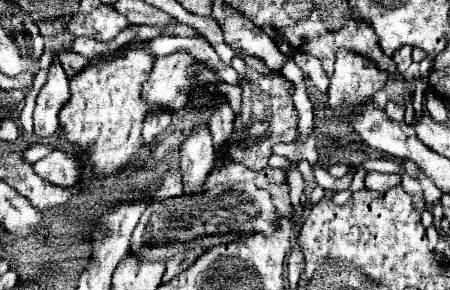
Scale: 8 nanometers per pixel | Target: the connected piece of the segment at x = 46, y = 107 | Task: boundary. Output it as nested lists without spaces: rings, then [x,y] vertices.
[[[58,58],[48,66],[48,80],[38,92],[34,110],[34,132],[40,138],[52,136],[58,128],[58,112],[68,102],[68,78]]]

